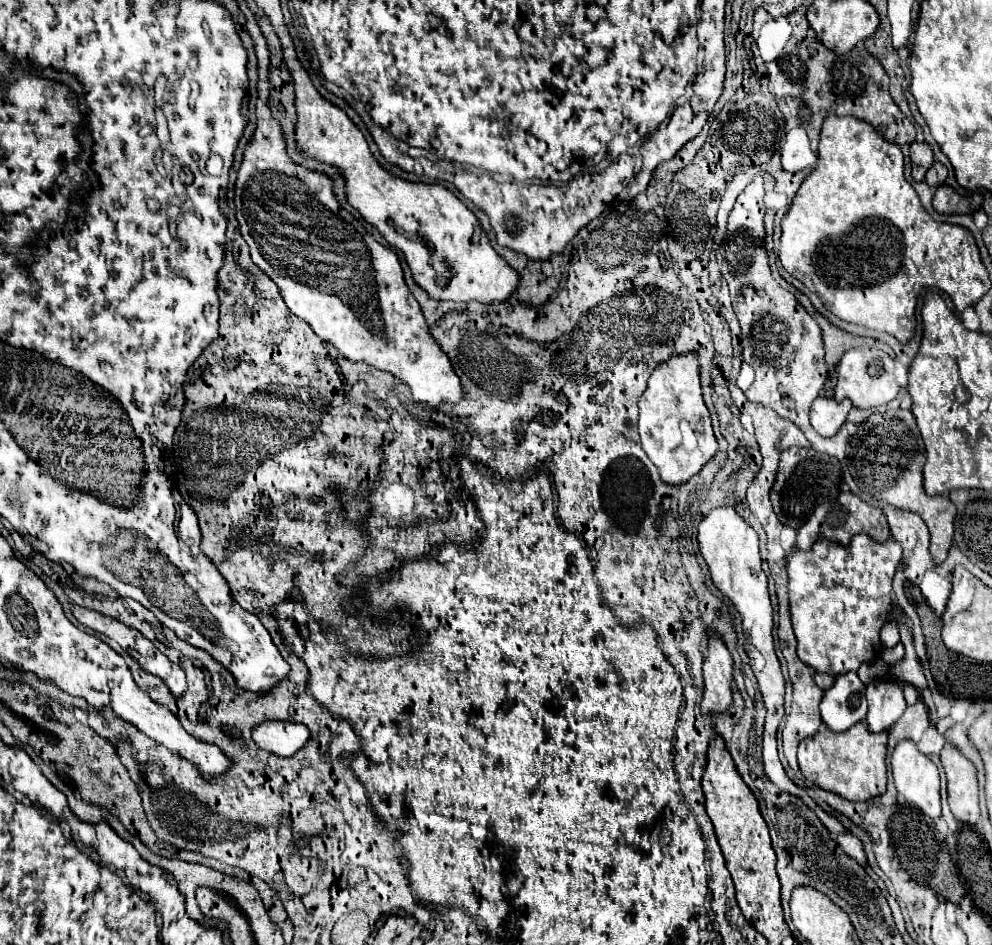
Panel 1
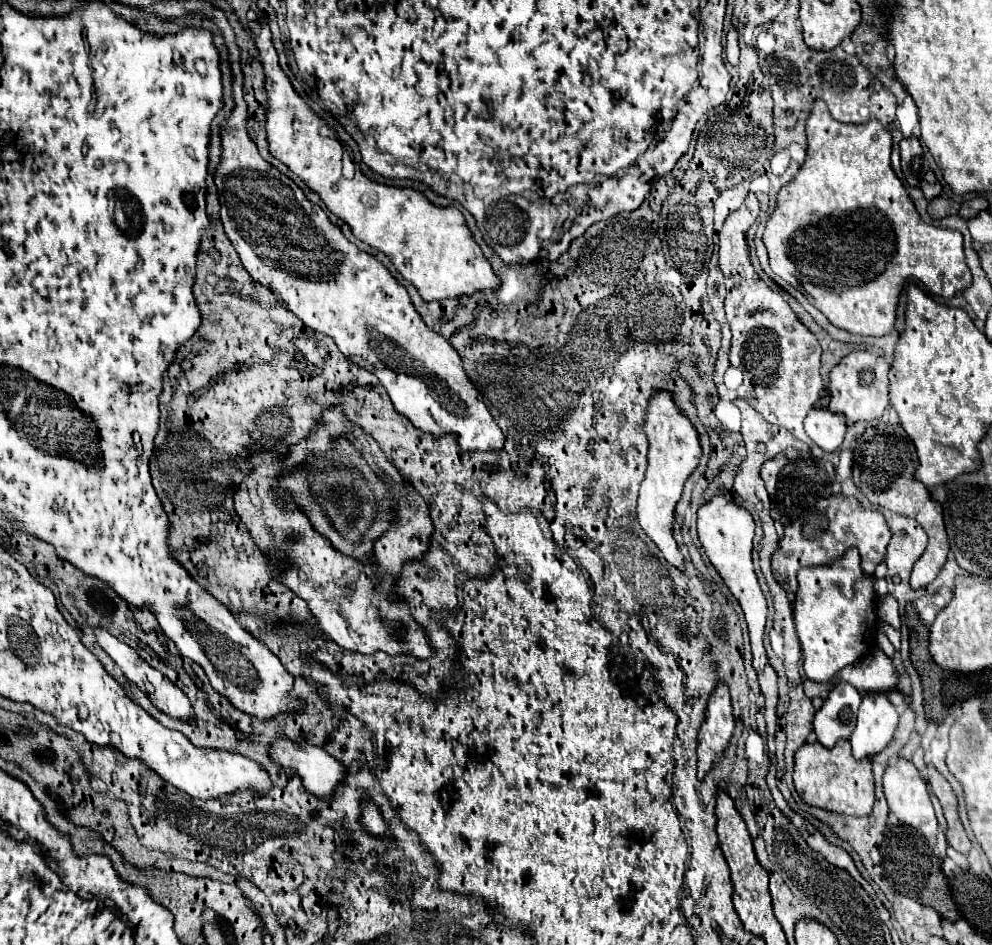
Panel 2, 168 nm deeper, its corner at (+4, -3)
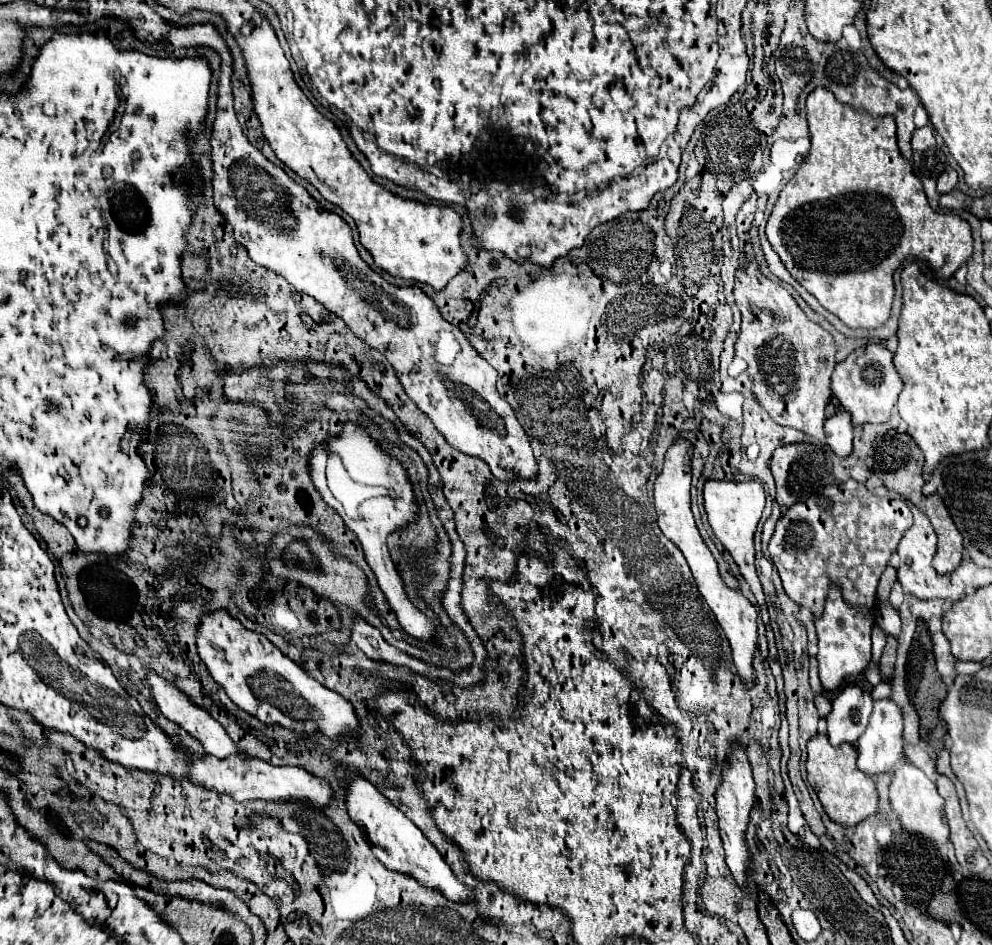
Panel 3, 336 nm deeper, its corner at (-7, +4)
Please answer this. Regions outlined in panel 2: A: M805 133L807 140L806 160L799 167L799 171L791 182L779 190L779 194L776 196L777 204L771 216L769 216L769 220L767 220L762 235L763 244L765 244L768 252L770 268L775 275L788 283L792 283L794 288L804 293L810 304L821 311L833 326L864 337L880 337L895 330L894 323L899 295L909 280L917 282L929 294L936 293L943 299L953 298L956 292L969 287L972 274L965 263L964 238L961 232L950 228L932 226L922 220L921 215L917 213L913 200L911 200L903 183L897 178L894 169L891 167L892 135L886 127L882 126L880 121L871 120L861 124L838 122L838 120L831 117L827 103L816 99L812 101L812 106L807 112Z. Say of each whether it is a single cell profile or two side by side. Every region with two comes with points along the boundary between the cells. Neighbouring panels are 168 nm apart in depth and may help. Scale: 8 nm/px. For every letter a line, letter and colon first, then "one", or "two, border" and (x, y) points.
A: one

